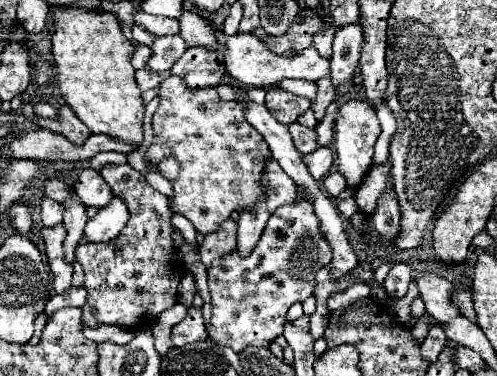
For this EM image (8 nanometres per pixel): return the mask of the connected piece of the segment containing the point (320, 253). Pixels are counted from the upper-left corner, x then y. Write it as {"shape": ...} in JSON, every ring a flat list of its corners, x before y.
{"shape":[[300,191,300,201,296,201,296,205,282,205,272,213,256,249,252,249,248,257,240,257,232,251,228,257,206,267,212,299,212,319,208,327,210,339,218,345,230,347,234,353,242,353,248,345,268,347,282,335,288,309,312,295,318,269,330,261,332,247,320,233,320,221,312,203,304,199,304,191]]}

